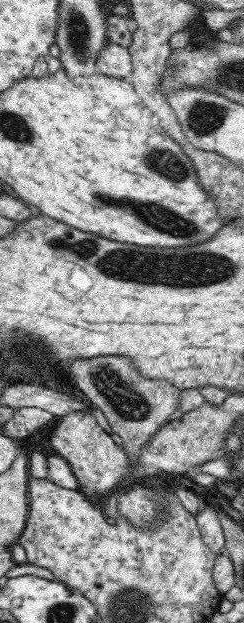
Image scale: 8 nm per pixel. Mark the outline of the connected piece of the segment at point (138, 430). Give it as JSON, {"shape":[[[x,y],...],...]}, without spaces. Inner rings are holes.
{"shape":[[[106,356],[88,362],[74,362],[69,384],[78,387],[90,400],[92,407],[101,408],[109,420],[112,432],[122,437],[122,445],[128,451],[130,461],[137,459],[142,443],[145,443],[153,432],[166,422],[178,406],[181,389],[161,379],[150,379],[142,376],[126,358]]]}

